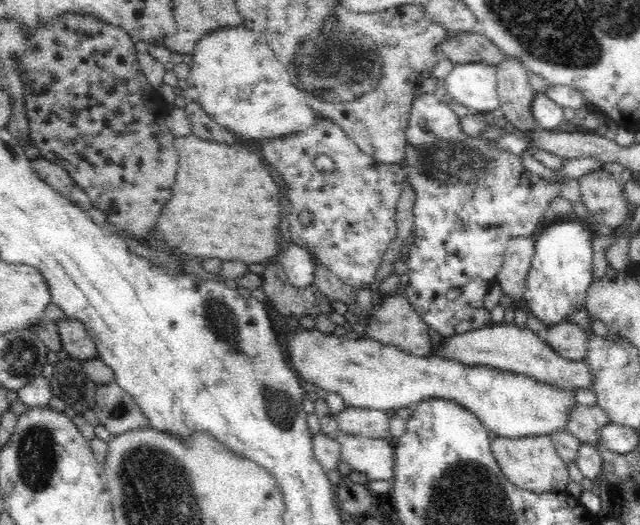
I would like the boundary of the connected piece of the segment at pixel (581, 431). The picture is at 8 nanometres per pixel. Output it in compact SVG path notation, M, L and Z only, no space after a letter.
M575 402L570 411L571 419L567 431L579 438L582 443L597 446L599 430L611 425L611 420L599 406L585 406Z

